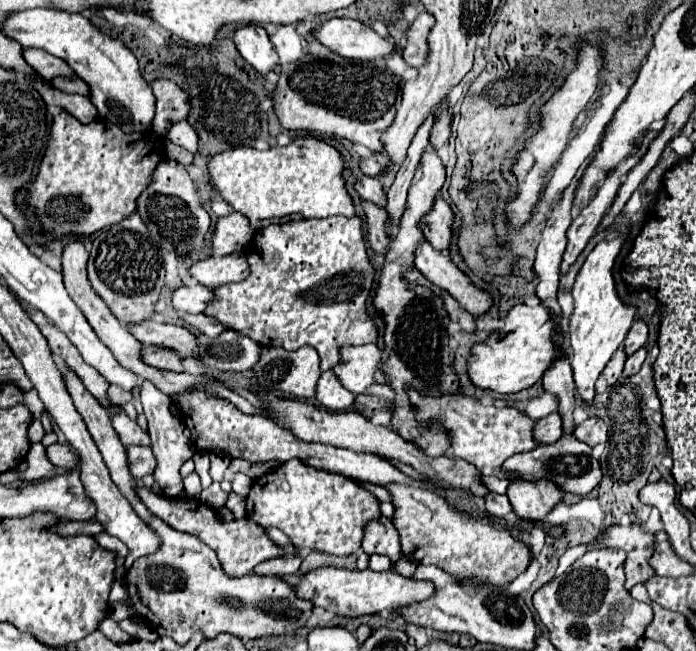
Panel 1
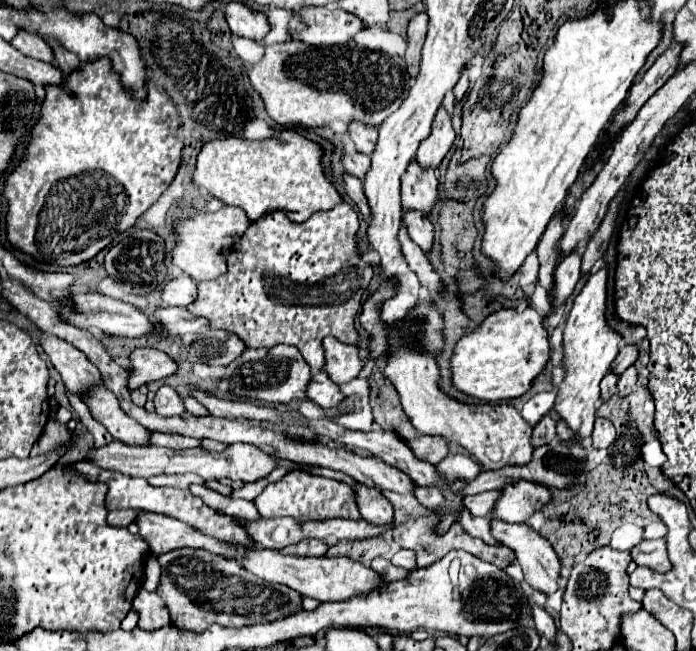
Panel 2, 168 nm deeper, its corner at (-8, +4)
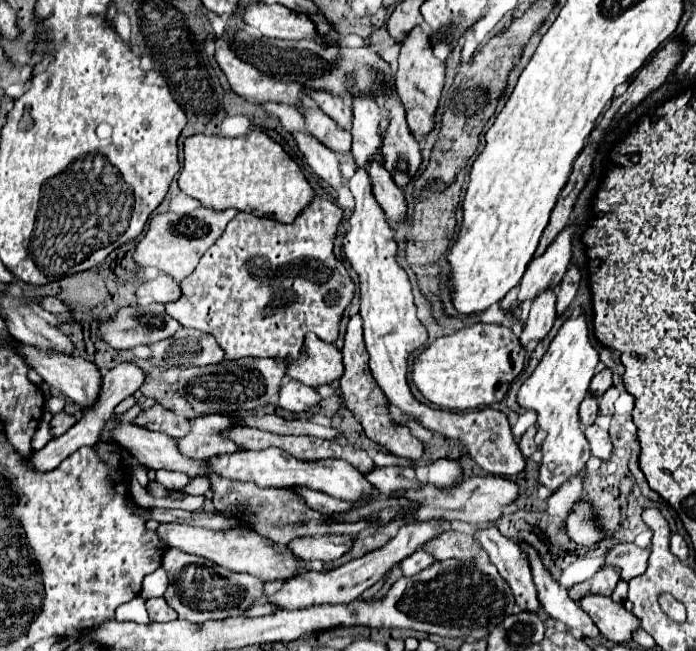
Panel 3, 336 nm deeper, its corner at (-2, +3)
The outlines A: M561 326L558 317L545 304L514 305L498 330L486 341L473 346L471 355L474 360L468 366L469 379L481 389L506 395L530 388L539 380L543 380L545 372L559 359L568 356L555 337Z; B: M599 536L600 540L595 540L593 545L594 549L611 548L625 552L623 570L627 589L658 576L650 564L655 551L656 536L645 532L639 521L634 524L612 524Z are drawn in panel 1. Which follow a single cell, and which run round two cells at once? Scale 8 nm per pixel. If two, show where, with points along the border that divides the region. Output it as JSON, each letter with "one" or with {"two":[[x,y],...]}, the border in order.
{"A":"one","B":"one"}

